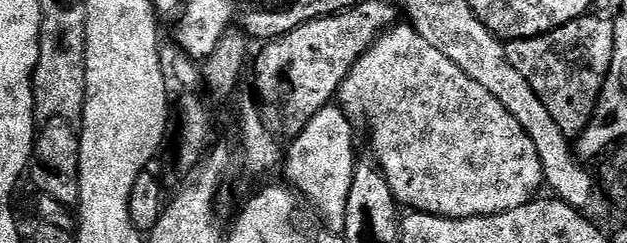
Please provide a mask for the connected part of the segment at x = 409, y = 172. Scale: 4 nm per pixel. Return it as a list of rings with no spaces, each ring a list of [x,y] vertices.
[[[398,25],[382,33],[373,42],[371,49],[367,49],[359,57],[359,61],[349,70],[349,75],[341,82],[339,106],[354,124],[365,122],[369,126],[369,131],[373,134],[372,154],[385,175],[391,193],[402,208],[409,207],[405,209],[425,211],[429,215],[442,215],[448,219],[470,219],[476,215],[498,215],[504,211],[519,209],[519,205],[530,202],[540,192],[537,190],[542,190],[539,153],[535,153],[535,145],[531,137],[527,137],[523,125],[519,125],[519,121],[515,121],[515,117],[511,117],[511,113],[507,113],[507,109],[503,109],[503,105],[499,105],[499,101],[495,101],[495,97],[491,97],[491,93],[487,93],[487,89],[479,85],[479,81],[471,81],[471,77],[467,77],[467,73],[463,73],[463,69],[459,69],[459,65],[451,61],[451,57],[443,57],[439,49],[435,49],[428,41],[423,41],[423,37],[419,37],[412,25]]]

